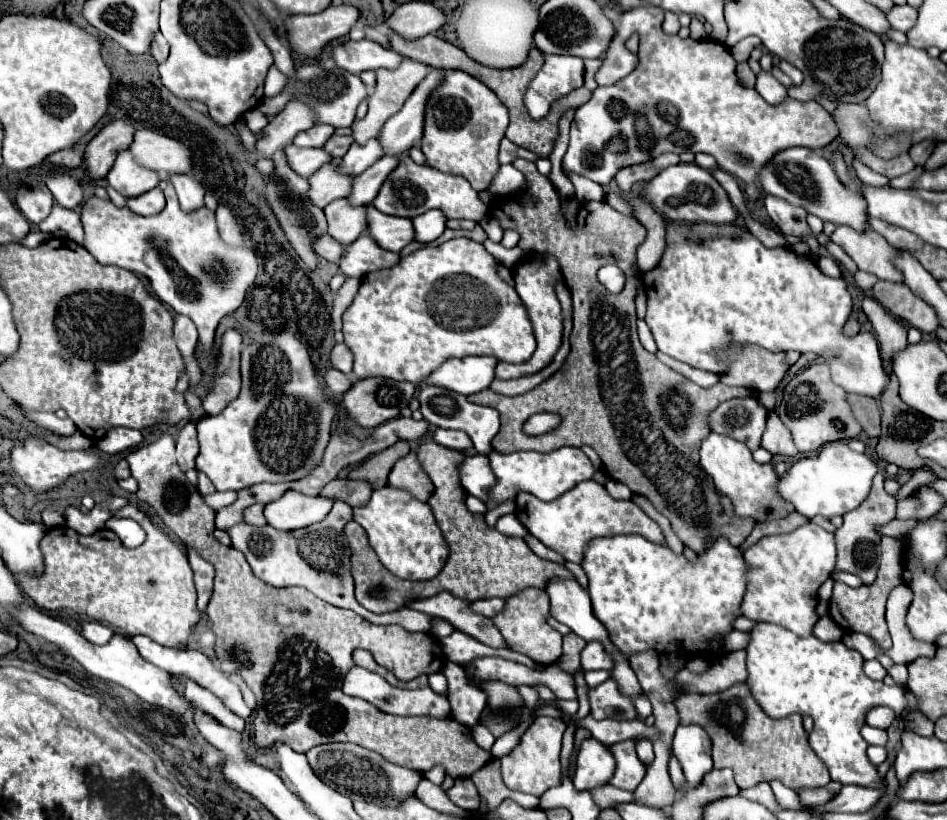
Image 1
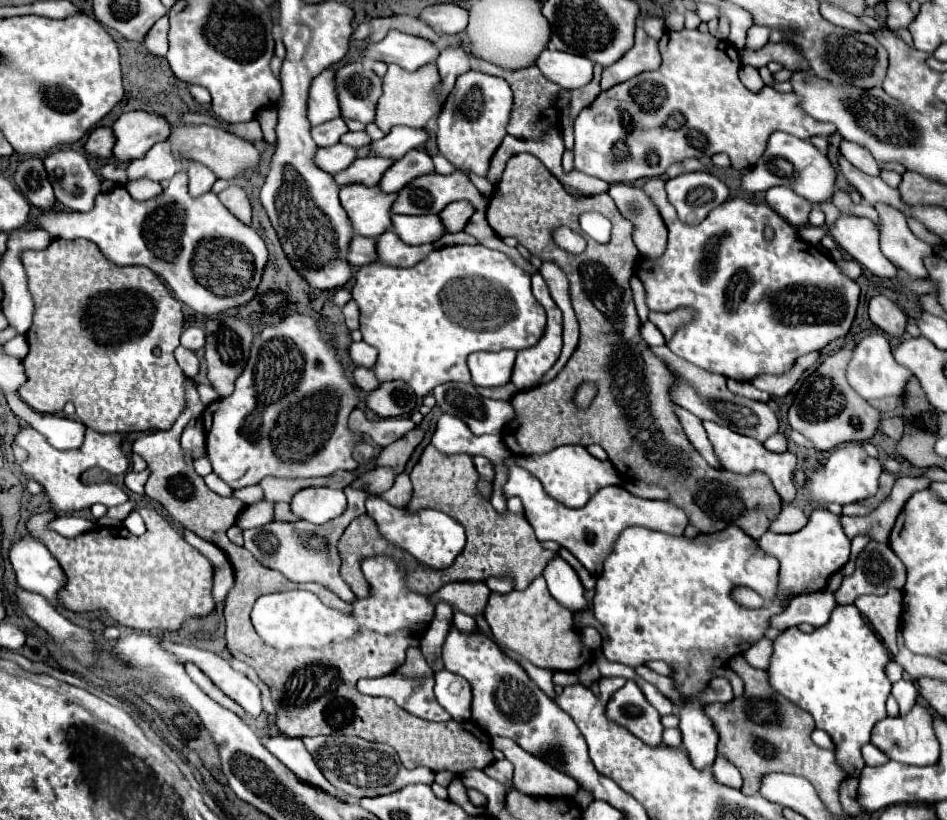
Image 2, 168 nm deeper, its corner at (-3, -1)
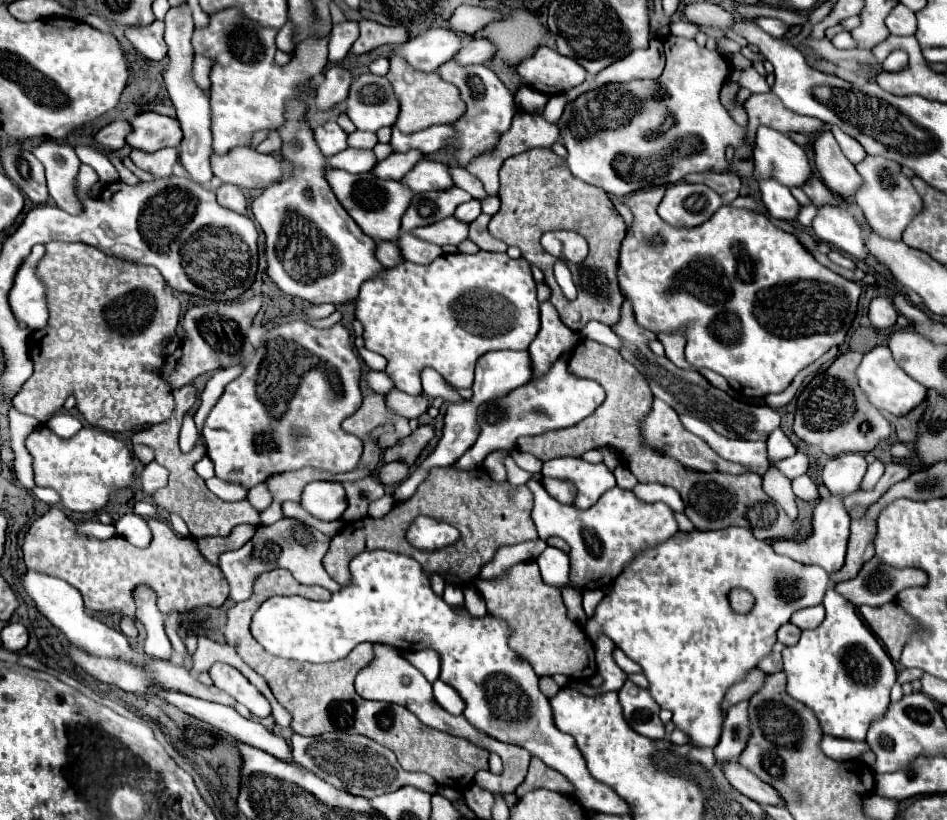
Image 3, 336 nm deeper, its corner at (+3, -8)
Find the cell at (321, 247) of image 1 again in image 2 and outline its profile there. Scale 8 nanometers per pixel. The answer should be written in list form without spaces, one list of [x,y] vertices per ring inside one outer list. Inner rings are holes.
[[[355,235],[351,241],[349,261],[357,267],[367,265],[367,263],[375,263],[377,261],[377,241],[373,237]]]

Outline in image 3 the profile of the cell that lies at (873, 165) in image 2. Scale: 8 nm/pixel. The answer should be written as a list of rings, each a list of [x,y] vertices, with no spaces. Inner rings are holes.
[[[831,126],[831,132],[833,132],[833,136],[837,138],[843,154],[845,154],[855,166],[857,166],[859,162],[863,162],[863,158],[865,158],[867,154],[865,154],[865,150],[863,150],[863,146],[861,146],[859,142],[855,142],[851,136],[847,136],[845,132],[841,132],[837,126]]]

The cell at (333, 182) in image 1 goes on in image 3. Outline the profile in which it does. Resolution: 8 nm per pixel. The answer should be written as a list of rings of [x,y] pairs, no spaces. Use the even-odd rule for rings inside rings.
[[[409,150],[407,154],[395,152],[389,158],[385,158],[383,162],[377,162],[377,166],[373,166],[371,174],[377,174],[377,178],[381,178],[381,180],[401,180],[421,158],[423,156],[417,150]]]

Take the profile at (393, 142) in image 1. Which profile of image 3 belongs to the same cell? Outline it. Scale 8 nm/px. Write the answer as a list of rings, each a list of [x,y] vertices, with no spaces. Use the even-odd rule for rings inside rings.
[[[471,38],[467,40],[467,44],[459,50],[457,58],[451,58],[457,64],[483,64],[493,56],[495,48],[491,46],[489,40],[485,38]]]

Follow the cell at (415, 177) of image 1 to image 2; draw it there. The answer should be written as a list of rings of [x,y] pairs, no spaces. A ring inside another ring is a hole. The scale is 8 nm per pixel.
[[[451,173],[451,175],[423,175],[421,179],[411,181],[403,191],[399,191],[399,199],[393,205],[393,211],[405,211],[403,215],[427,215],[427,213],[441,213],[453,201],[471,201],[475,203],[477,211],[487,209],[487,201],[475,189],[465,173]]]

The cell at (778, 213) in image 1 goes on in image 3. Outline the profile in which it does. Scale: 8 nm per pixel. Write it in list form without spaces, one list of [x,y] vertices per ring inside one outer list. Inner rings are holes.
[[[761,180],[759,190],[761,190],[761,200],[763,200],[765,208],[769,210],[769,214],[773,218],[787,220],[787,222],[797,220],[799,204],[791,196],[789,188],[785,188],[785,186],[781,186],[779,182],[773,182],[773,180]]]

